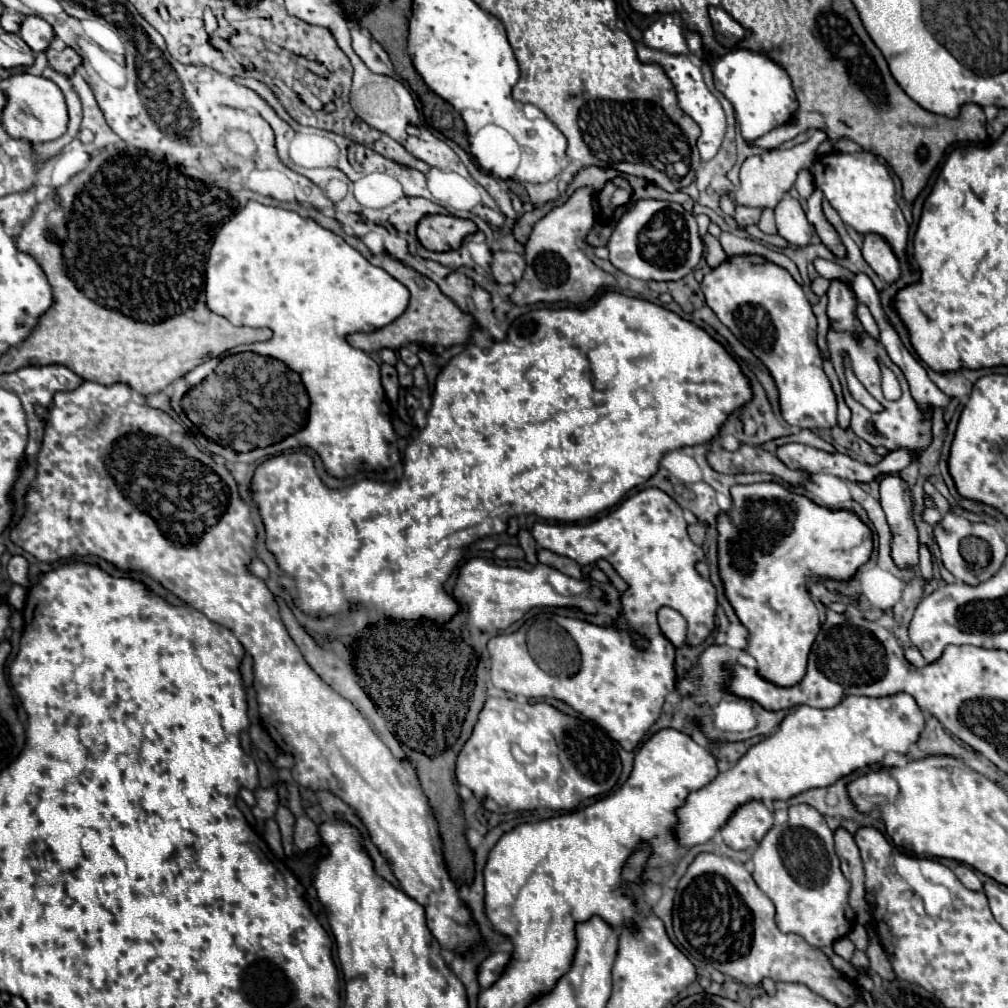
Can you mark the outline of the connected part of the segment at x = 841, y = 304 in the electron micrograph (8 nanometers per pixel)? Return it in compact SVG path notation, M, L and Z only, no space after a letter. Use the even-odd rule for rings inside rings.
M831 281L827 297L829 297L827 315L837 331L863 331L859 319L855 317L857 301L849 283Z

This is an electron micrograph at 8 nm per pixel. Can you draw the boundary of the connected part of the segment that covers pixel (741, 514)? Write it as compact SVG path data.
M753 483L753 485L733 485L731 487L731 497L733 497L733 511L731 513L723 513L717 517L717 531L719 531L719 573L725 585L725 595L729 599L729 603L733 605L739 621L749 629L749 641L747 641L747 653L751 657L755 657L757 661L757 675L763 677L765 681L777 685L777 687L793 687L797 685L803 675L805 675L805 667L807 667L807 655L809 649L813 645L818 632L821 629L820 610L817 605L811 601L809 593L807 593L807 581L809 579L817 579L817 577L831 577L831 579L849 579L863 563L867 563L867 559L871 557L873 551L873 535L869 531L867 525L863 525L859 521L859 517L851 511L829 511L825 507L815 505L813 501L809 501L803 495L797 495L793 491L787 491L785 487L781 487L779 483Z

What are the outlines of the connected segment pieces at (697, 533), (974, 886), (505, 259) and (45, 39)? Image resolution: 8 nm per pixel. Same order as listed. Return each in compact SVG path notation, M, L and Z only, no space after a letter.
M701 523L689 525L689 527L687 527L687 533L689 533L689 537L691 537L691 541L693 541L695 545L703 545L703 541L705 541L705 527L703 527Z
M957 865L955 867L955 875L959 877L959 881L971 889L971 891L981 891L983 889L983 881L977 877L977 871L969 865Z
M495 251L493 253L493 263L491 263L491 273L499 285L513 285L521 279L525 271L525 259L519 253L509 253L509 251Z
M31 15L31 17L25 17L25 21L21 25L21 31L19 31L19 37L35 53L41 53L41 51L47 51L47 47L53 41L55 33L53 33L53 27L45 19Z

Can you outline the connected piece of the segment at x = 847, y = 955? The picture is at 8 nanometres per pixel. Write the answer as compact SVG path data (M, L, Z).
M843 937L843 939L839 939L835 945L833 945L833 951L839 955L839 957L843 957L843 959L851 959L851 955L853 955L853 951L855 951L855 945L849 941L849 937Z

